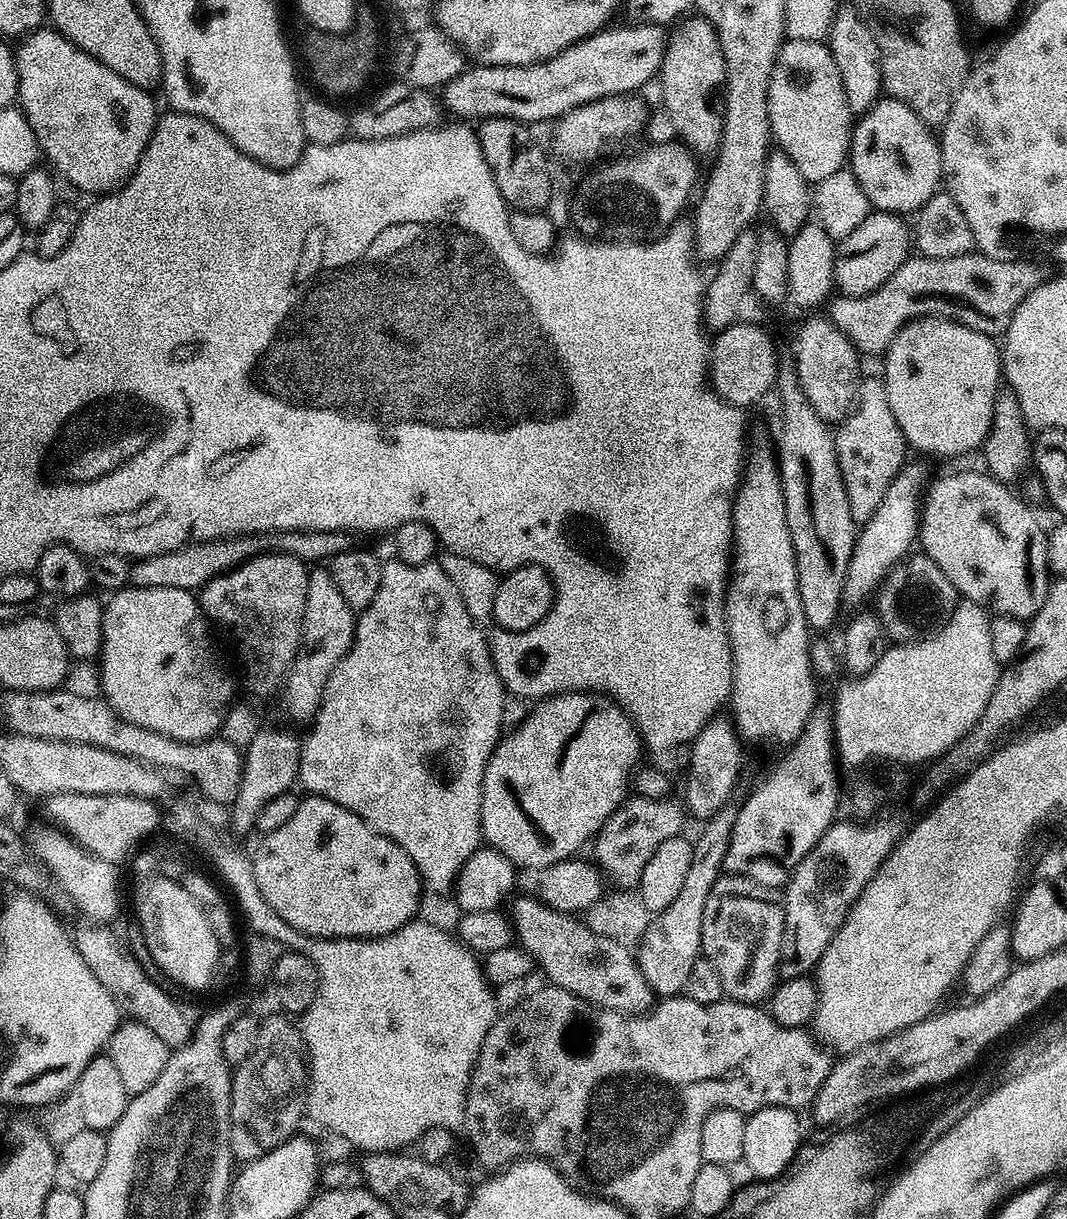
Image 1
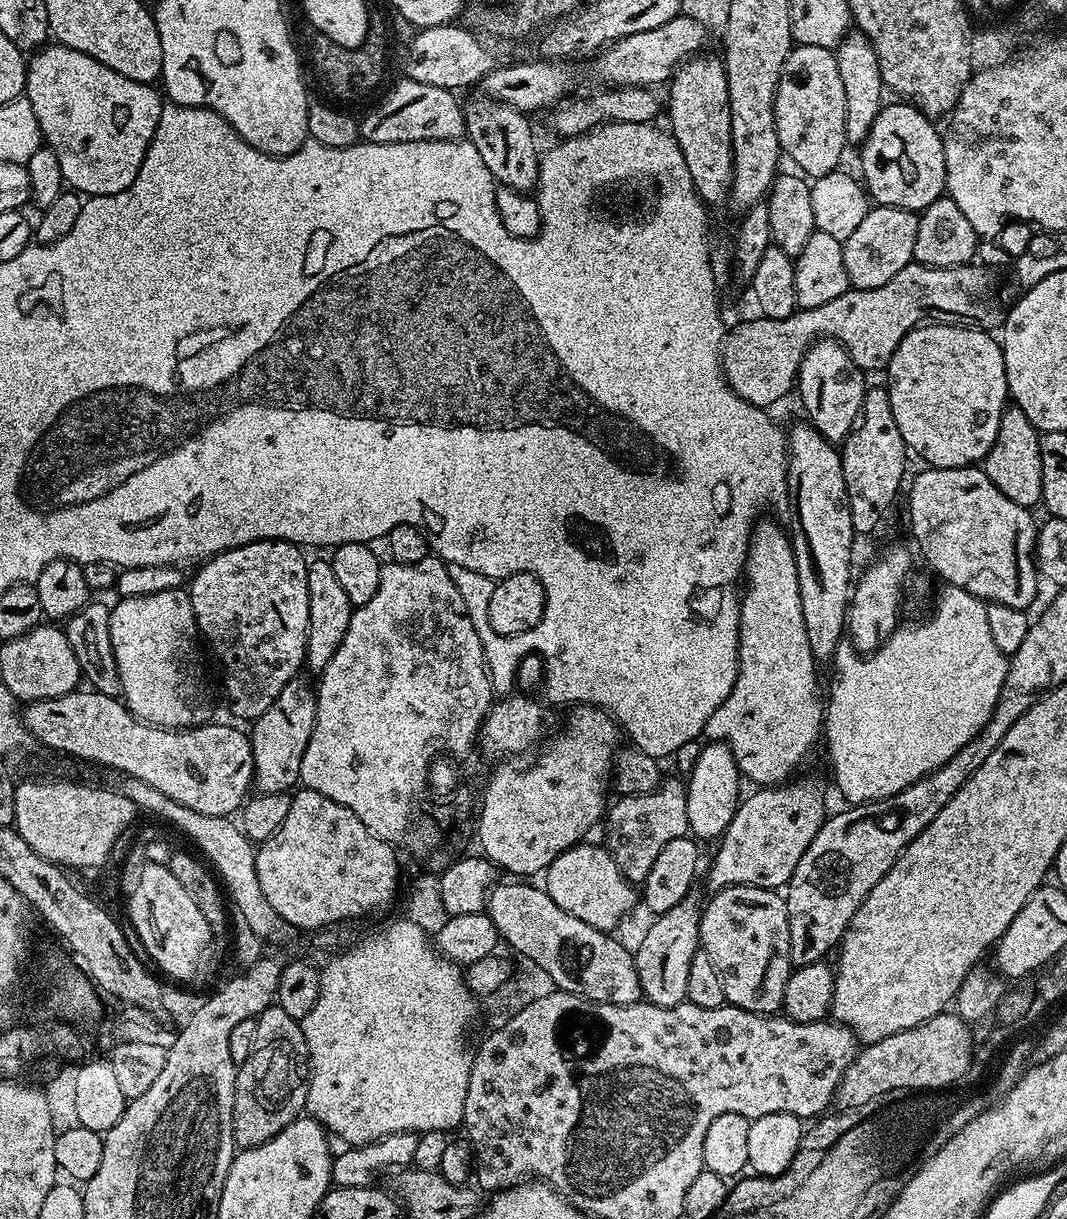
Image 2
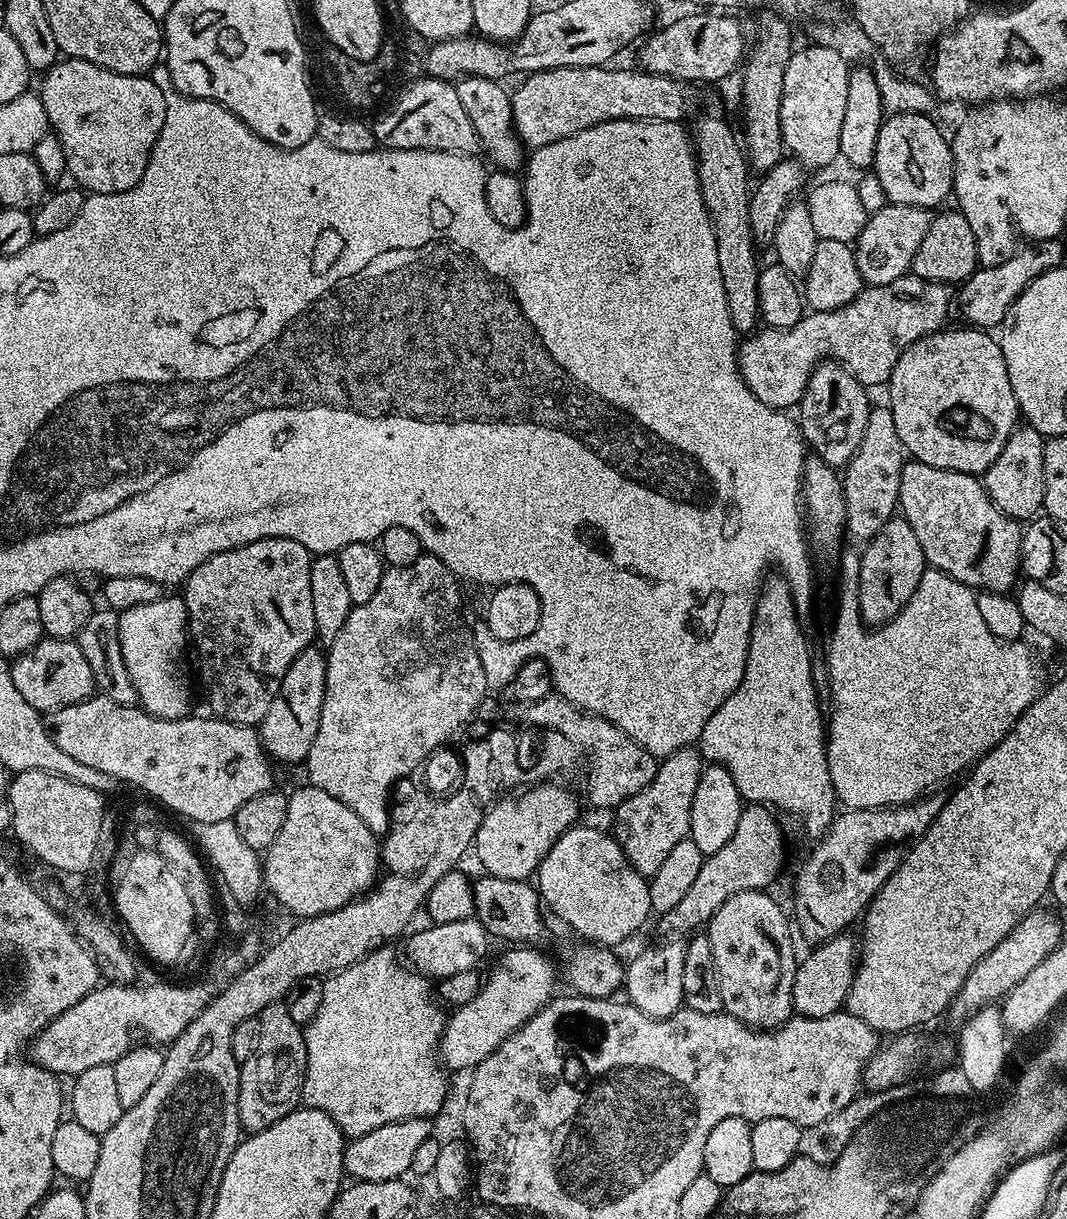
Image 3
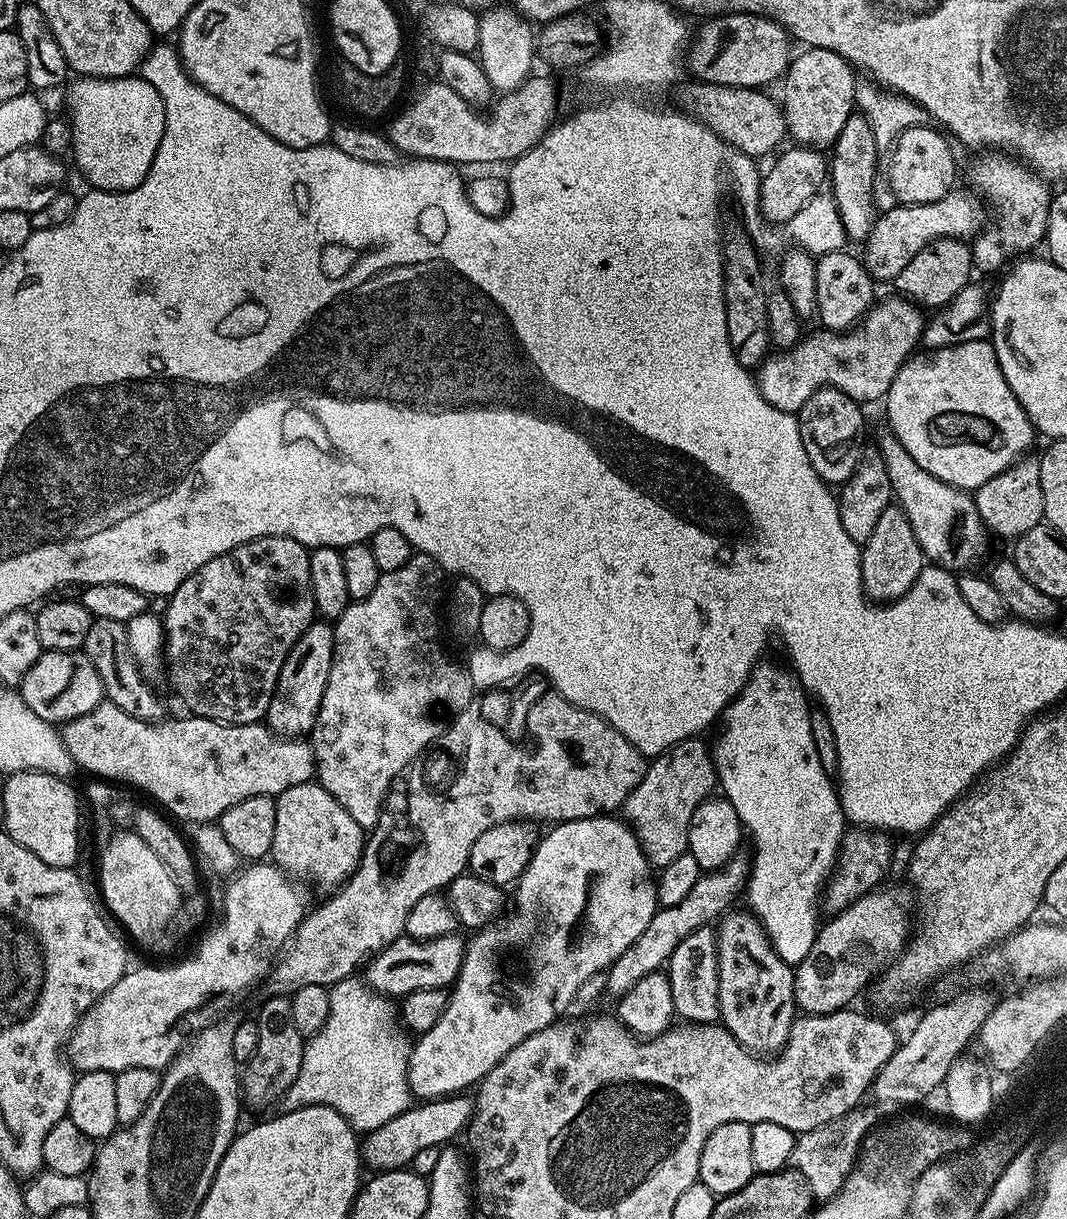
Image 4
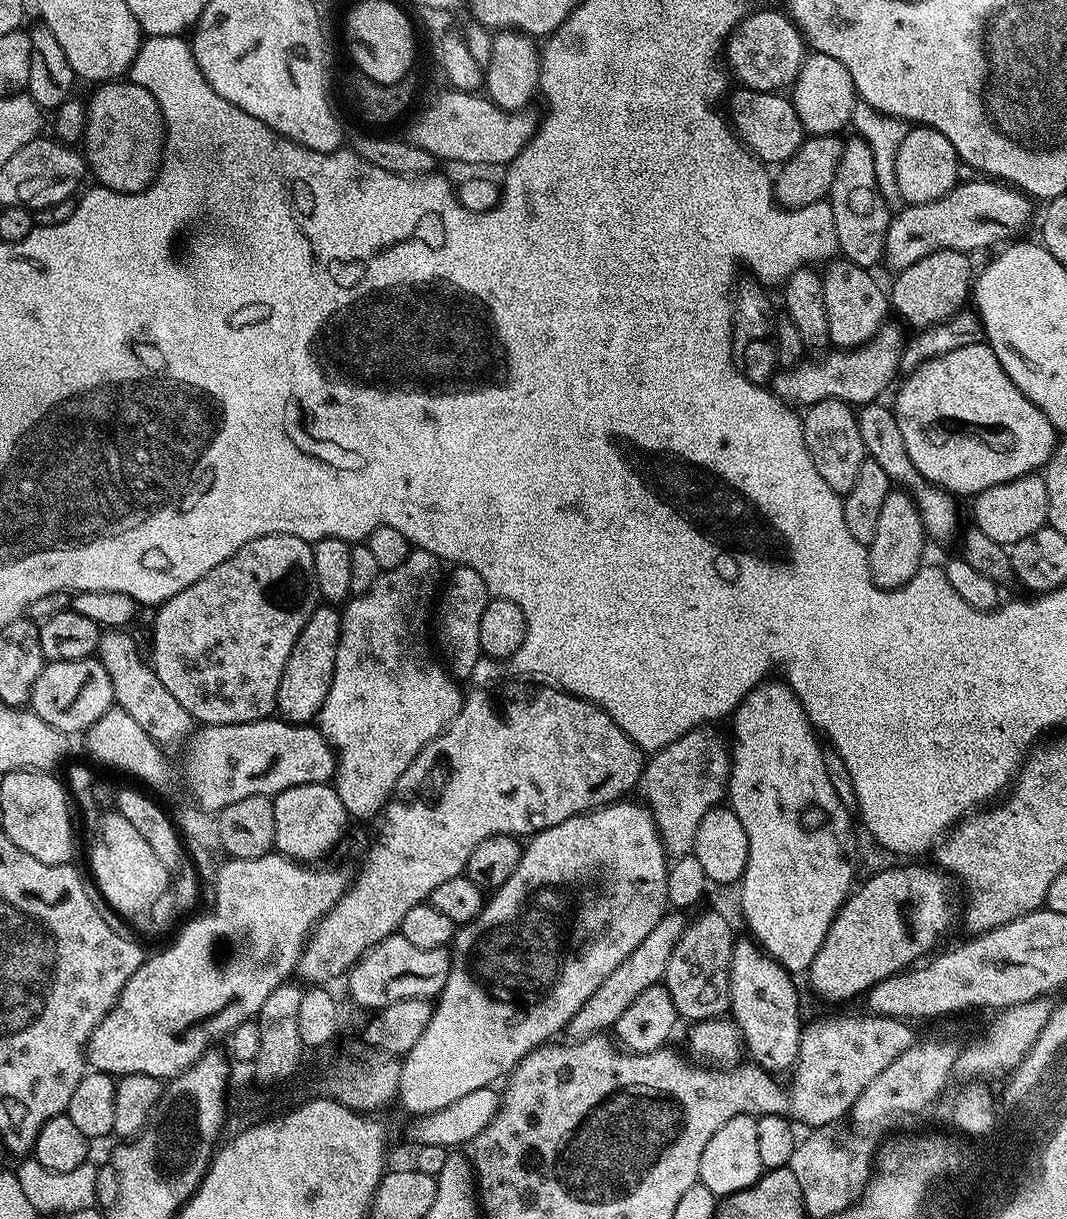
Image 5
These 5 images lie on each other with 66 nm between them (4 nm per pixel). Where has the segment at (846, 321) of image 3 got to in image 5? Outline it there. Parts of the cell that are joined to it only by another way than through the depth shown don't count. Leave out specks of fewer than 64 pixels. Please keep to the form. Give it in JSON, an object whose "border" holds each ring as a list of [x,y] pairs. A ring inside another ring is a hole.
{"border":[[[884,322],[867,343],[847,350],[832,350],[825,360],[797,363],[777,371],[770,380],[771,391],[789,406],[809,406],[822,399],[834,398],[851,406],[863,406],[879,401],[896,376],[901,358],[906,352],[906,336],[896,324]]]}

